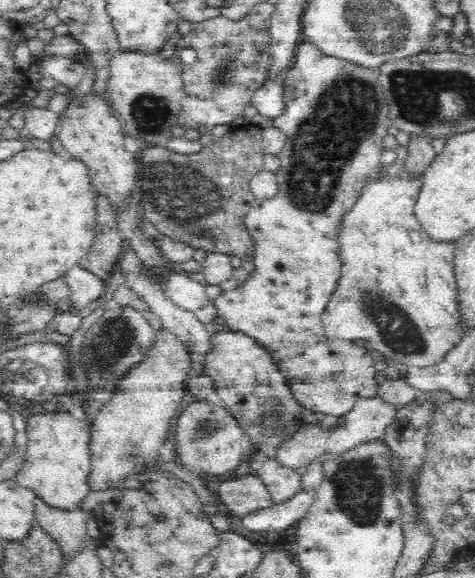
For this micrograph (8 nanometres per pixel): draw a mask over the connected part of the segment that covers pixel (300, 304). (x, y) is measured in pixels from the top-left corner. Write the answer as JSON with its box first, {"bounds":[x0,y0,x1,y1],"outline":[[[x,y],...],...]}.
{"bounds":[213,40,390,416],"outline":[[[300,40],[296,45],[296,54],[293,55],[292,61],[294,65],[288,69],[287,73],[283,75],[283,98],[284,109],[282,113],[278,113],[276,117],[272,118],[272,125],[280,129],[284,134],[288,135],[288,143],[284,147],[284,151],[280,152],[277,157],[280,159],[280,168],[276,171],[277,182],[279,185],[279,193],[270,200],[258,202],[252,207],[248,216],[246,216],[245,224],[247,230],[256,242],[257,248],[254,258],[255,272],[250,274],[249,280],[240,284],[237,288],[222,293],[213,300],[219,311],[219,317],[222,318],[224,326],[227,329],[243,331],[252,337],[255,337],[259,344],[264,346],[268,353],[274,358],[276,365],[284,379],[288,388],[290,388],[290,395],[300,406],[318,414],[319,412],[325,415],[344,416],[348,411],[355,407],[357,401],[376,396],[376,387],[378,383],[374,379],[376,370],[374,369],[375,361],[372,360],[370,351],[364,347],[355,344],[353,341],[346,341],[341,339],[331,339],[326,335],[327,329],[321,320],[321,315],[324,313],[336,286],[341,277],[341,261],[336,254],[336,231],[340,225],[340,219],[356,204],[360,196],[361,189],[366,181],[371,177],[372,173],[382,169],[380,164],[381,153],[383,152],[383,138],[387,134],[390,121],[390,108],[386,103],[384,97],[384,88],[380,83],[380,68],[379,67],[364,67],[354,61],[348,61],[342,57],[334,57],[320,51],[312,42]]]}

